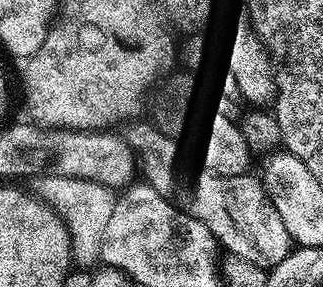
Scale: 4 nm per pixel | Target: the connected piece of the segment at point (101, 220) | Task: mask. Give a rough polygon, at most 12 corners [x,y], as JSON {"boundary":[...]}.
{"boundary":[[48,178],[83,269],[100,262],[117,202],[95,179]]}

